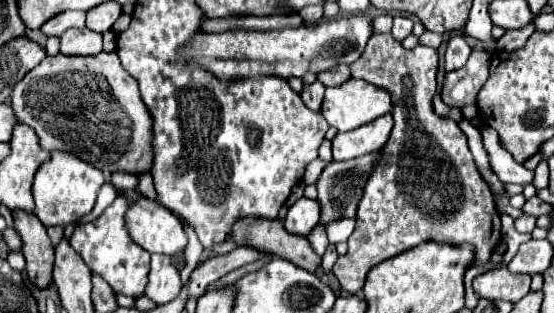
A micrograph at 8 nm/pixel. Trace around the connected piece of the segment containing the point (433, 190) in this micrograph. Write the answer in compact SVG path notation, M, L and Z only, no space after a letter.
M374 34L366 44L364 54L350 66L352 78L362 78L378 88L388 90L394 102L392 108L394 128L390 140L382 150L380 164L376 166L364 188L364 196L358 204L356 228L348 238L348 252L344 256L338 256L332 268L342 290L350 294L358 294L362 290L370 268L374 268L382 260L394 258L418 246L420 242L430 240L440 244L470 242L476 246L474 264L486 264L494 248L502 240L500 216L496 212L492 192L474 164L466 136L452 118L436 116L432 110L432 98L436 94L436 70L438 70L438 52L434 48L418 44L416 48L406 50L400 42L392 38L392 34Z

